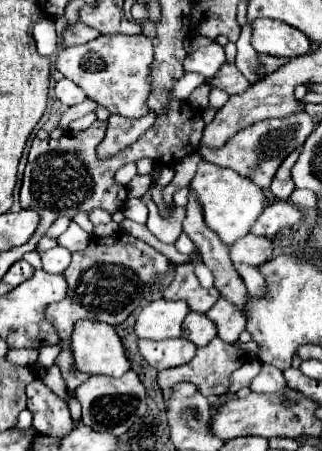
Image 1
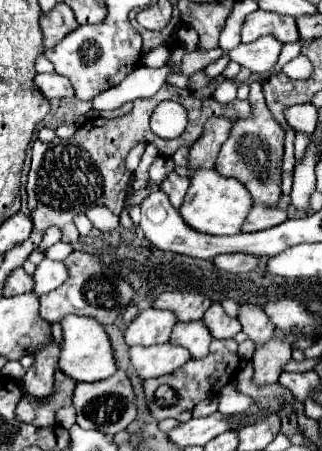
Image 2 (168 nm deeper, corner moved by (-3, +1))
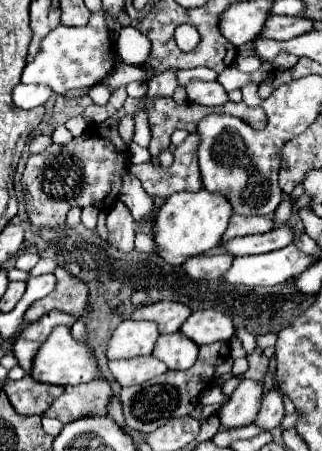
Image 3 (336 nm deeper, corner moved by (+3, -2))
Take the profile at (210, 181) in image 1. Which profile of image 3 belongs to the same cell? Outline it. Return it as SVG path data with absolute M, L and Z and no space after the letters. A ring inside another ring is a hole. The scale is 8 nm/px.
M200 189L196 193L174 193L158 211L154 225L154 251L160 259L172 265L182 265L186 259L206 253L220 245L220 239L232 217L232 205L220 193Z

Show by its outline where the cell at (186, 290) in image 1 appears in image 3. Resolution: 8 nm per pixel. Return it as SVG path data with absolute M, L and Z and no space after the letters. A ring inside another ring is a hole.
M156 301L156 303L148 303L144 307L134 309L130 319L134 319L134 321L154 321L158 325L158 331L162 335L166 335L166 333L176 333L180 329L180 325L188 319L190 313L192 313L190 307L186 307L182 303Z

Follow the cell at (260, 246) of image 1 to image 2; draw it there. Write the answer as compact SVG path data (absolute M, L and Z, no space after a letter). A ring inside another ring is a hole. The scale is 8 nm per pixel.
M222 254L222 256L216 256L212 262L220 270L240 274L240 272L252 272L258 266L260 258L258 256L250 256L250 254Z

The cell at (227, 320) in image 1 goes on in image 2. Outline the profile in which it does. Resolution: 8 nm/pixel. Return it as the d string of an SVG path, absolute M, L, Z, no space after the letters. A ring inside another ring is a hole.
M214 302L206 310L206 314L204 314L202 320L204 320L204 324L208 326L208 330L212 332L214 338L232 338L234 334L238 334L242 330L238 318L228 316L218 302Z

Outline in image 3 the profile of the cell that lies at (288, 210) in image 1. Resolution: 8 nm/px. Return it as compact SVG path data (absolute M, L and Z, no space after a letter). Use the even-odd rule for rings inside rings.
M232 215L228 229L224 233L222 243L234 237L244 237L244 235L256 235L256 233L266 233L274 227L270 217L244 217L244 215Z

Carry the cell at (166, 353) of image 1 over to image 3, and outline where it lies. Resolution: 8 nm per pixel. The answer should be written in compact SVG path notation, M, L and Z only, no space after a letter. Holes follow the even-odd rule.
M152 355L110 361L108 369L122 387L140 385L140 383L150 381L152 377L158 377L164 371L168 371L168 367L162 361L158 361L156 357L152 357Z

